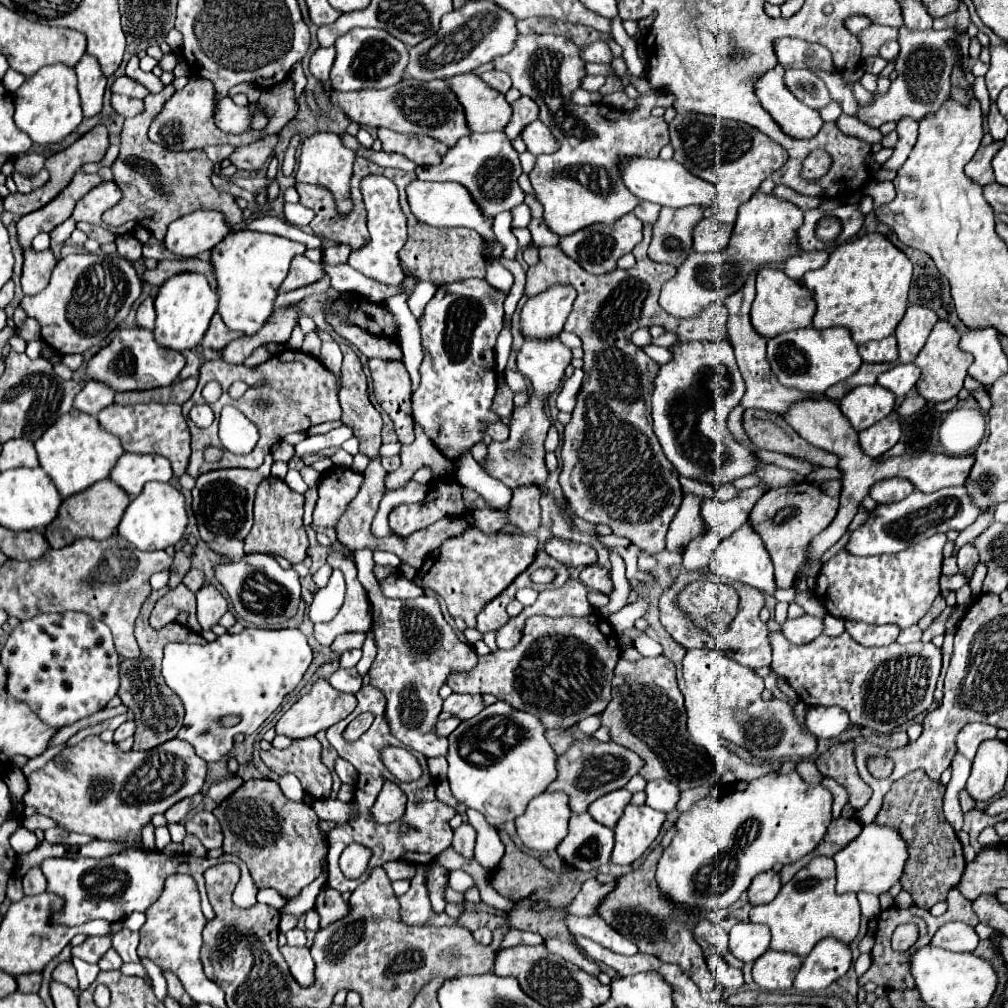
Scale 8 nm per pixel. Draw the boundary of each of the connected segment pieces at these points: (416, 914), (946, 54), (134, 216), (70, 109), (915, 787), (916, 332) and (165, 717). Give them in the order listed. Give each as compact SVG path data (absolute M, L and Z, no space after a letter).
M417 865L417 875L411 879L411 887L399 897L401 919L407 925L459 925L447 913L435 913L425 889L425 865Z
M907 27L899 29L899 45L901 45L901 53L899 59L895 61L895 71L897 71L897 79L891 83L887 95L878 96L877 80L878 77L865 72L860 80L860 84L869 92L873 93L873 103L867 107L859 106L857 117L873 128L879 128L886 122L898 122L901 117L913 117L917 121L921 121L925 117L925 113L929 111L937 111L941 107L941 103L949 97L953 97L959 103L967 103L965 91L963 89L953 89L951 87L951 69L955 65L955 61L959 59L959 55L955 55L947 43L955 39L955 33L951 29L945 31L919 31L913 33Z
M167 85L161 93L147 95L145 111L133 119L125 119L125 125L121 131L121 153L111 167L115 175L115 183L121 187L123 197L115 207L103 213L103 221L107 225L123 225L127 221L135 221L137 225L145 227L151 235L155 235L159 241L163 241L167 225L187 215L187 211L199 211L199 209L221 211L229 227L235 227L243 221L243 211L235 203L235 197L223 191L217 191L211 185L209 177L213 171L213 163L209 161L203 149L173 153L147 139L147 129L151 125L151 119L159 115L159 111L163 109L163 103L173 93L175 93L173 85Z
M47 65L29 77L13 95L15 101L15 125L23 129L37 145L53 145L65 139L83 119L75 69L67 65Z
M917 769L891 785L883 797L883 807L875 817L877 825L887 825L899 831L907 843L909 859L905 863L901 885L911 893L913 903L923 909L931 909L937 901L943 901L947 891L957 887L965 869L963 847L943 815L943 793L943 785L933 783L925 771Z
M911 305L907 309L905 317L901 319L901 323L897 325L897 331L895 331L901 363L911 363L917 357L917 353L923 349L931 329L937 321L939 321L937 313L927 307Z
M163 587L158 591L152 591L149 599L141 609L141 615L137 617L135 623L135 637L139 641L141 647L141 657L133 659L133 661L123 661L121 663L121 687L119 687L119 697L121 701L135 713L135 721L137 721L137 731L135 731L135 743L133 743L133 751L149 751L173 737L177 737L181 725L183 725L183 705L179 701L179 697L165 685L163 677L161 677L161 659L163 659L163 647L169 641L183 641L183 643L205 643L205 639L179 625L179 623L169 623L159 631L153 631L149 624L149 617L154 608L155 602L165 595L170 588Z

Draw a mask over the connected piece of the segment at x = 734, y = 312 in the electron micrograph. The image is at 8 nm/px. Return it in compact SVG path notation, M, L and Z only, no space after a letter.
M755 273L747 279L745 287L739 289L737 293L733 293L731 297L725 299L725 305L729 309L729 321L727 321L727 333L729 333L729 341L735 349L735 357L737 357L737 365L739 365L739 371L745 379L745 385L747 385L747 391L741 399L741 407L747 409L747 407L757 407L757 409L765 409L765 411L773 411L773 413L779 413L783 415L783 411L789 409L791 403L795 401L801 401L805 397L811 397L807 393L801 393L801 391L795 391L795 389L789 389L789 387L783 387L775 375L771 373L771 367L765 359L765 339L761 335L755 333L755 329L751 327L751 321L749 321L749 309L751 309L751 303L755 299Z

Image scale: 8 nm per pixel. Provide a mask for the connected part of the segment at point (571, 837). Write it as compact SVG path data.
M589 813L573 815L569 833L559 843L559 857L579 871L593 871L605 865L613 851L613 831L593 821Z

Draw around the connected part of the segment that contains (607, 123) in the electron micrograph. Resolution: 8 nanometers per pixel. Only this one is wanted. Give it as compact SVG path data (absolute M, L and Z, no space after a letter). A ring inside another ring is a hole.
M519 35L515 47L511 53L497 57L495 69L509 73L513 79L513 87L521 91L521 95L531 97L539 105L539 119L551 129L555 135L559 149L551 155L539 155L535 161L533 171L529 173L533 191L537 199L543 205L543 221L545 225L557 233L557 235L571 235L587 225L593 223L613 223L621 215L633 211L639 203L631 191L623 185L617 173L617 159L629 157L629 155L645 155L645 157L657 157L661 147L669 145L669 129L663 121L663 117L653 117L651 109L657 105L671 105L673 97L669 93L655 93L655 95L641 95L637 99L637 107L631 111L619 111L615 107L607 105L575 105L571 101L571 93L581 87L581 81L585 77L585 63L579 59L579 47L571 43L565 37L559 35ZM601 171L607 175L607 187L601 187Z

